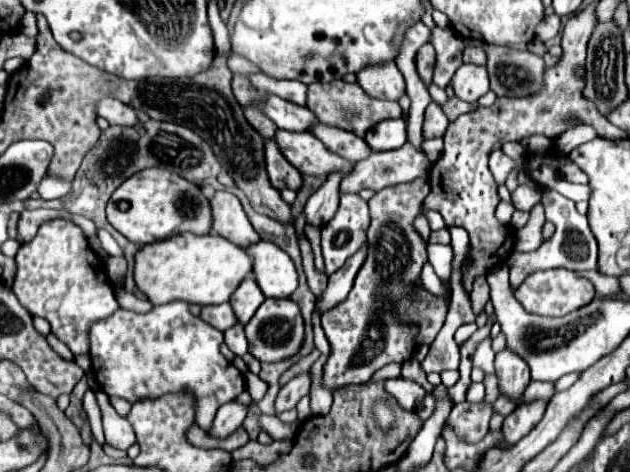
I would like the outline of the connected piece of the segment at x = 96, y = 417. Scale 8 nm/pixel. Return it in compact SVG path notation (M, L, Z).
M88 389L84 394L82 403L89 418L92 430L91 433L93 434L94 439L102 446L106 443L106 440L102 428L102 414L94 391Z

